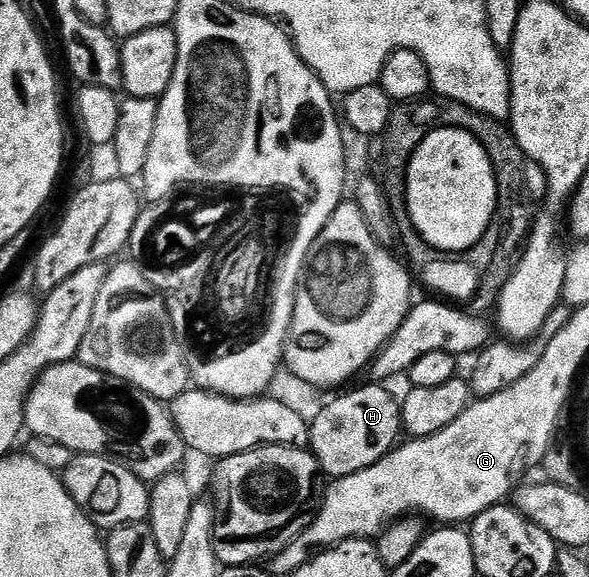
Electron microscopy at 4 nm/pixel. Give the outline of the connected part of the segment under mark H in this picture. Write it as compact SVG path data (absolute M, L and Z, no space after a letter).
M369 382L366 388L357 388L354 392L349 392L346 396L331 401L317 417L312 417L309 426L309 448L326 477L350 476L379 462L379 458L393 451L399 440L397 435L402 435L403 432L401 406L398 397L393 397L385 388L388 387L377 382Z

